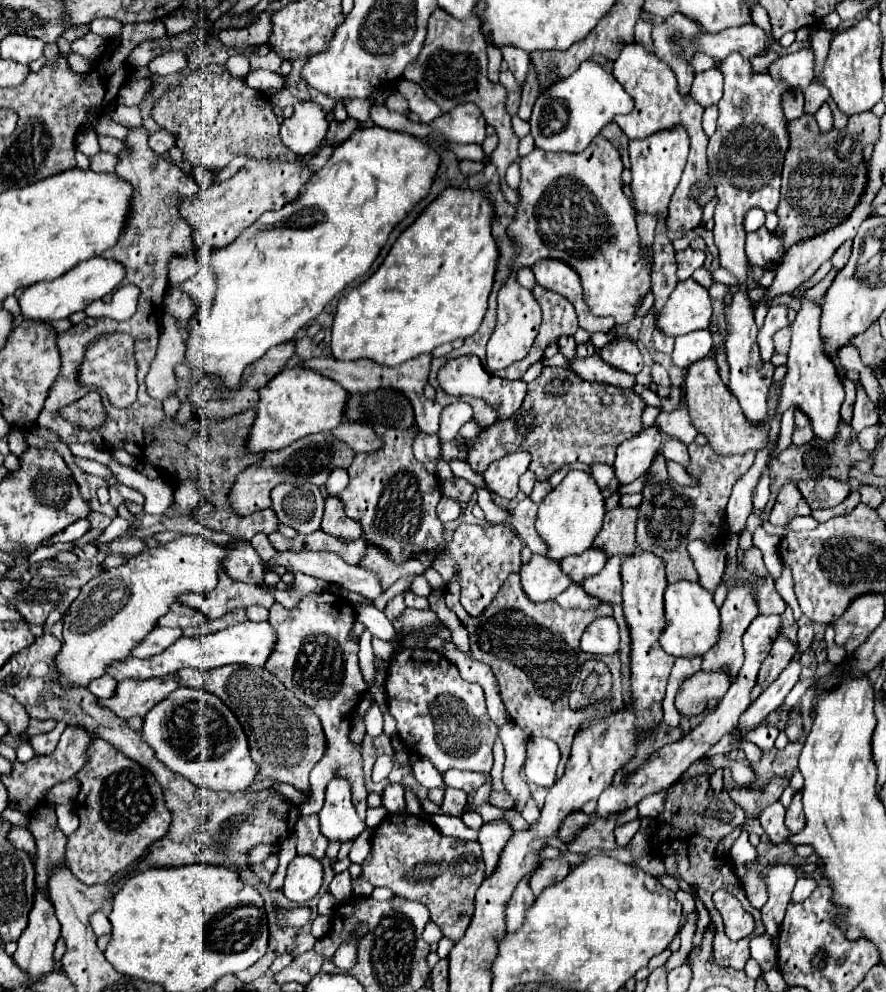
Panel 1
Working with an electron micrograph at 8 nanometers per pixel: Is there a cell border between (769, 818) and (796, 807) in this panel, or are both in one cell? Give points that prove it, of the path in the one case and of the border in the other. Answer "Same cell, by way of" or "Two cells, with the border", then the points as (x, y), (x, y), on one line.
Two cells, with the border (785, 809), (784, 824), (785, 827), (788, 828), (788, 830), (791, 832), (791, 834)

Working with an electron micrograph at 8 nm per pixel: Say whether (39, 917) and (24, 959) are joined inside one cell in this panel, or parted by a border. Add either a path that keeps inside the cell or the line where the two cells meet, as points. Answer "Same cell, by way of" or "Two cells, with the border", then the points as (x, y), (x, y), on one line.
Same cell, by way of (30, 938)

